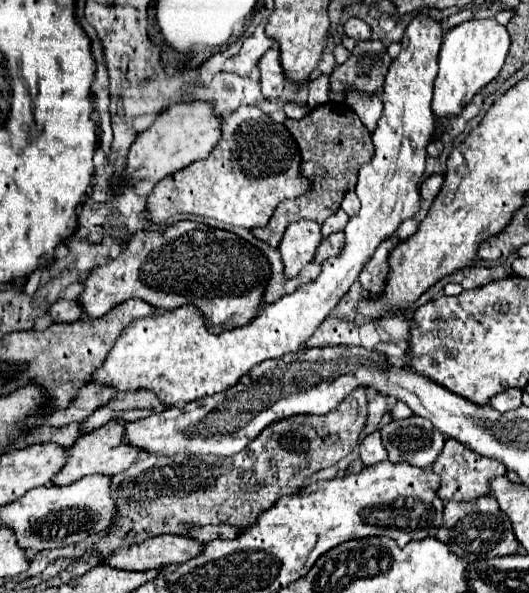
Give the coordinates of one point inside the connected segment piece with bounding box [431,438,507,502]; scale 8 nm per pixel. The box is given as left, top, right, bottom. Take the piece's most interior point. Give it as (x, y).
(464, 475)

